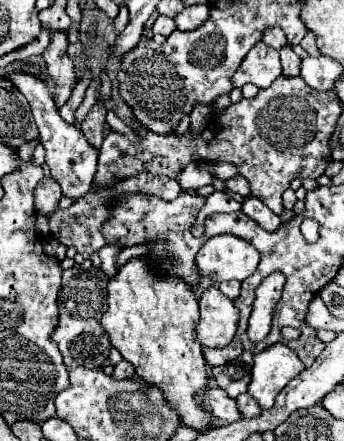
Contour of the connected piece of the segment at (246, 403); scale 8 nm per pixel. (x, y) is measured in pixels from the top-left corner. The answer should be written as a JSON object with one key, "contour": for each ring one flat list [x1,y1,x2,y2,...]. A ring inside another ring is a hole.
{"contour":[[240,394,236,398,236,404,238,404,238,410,240,410,242,418,254,418,254,416,258,416,262,412,260,406,254,404,254,400,248,394]]}

